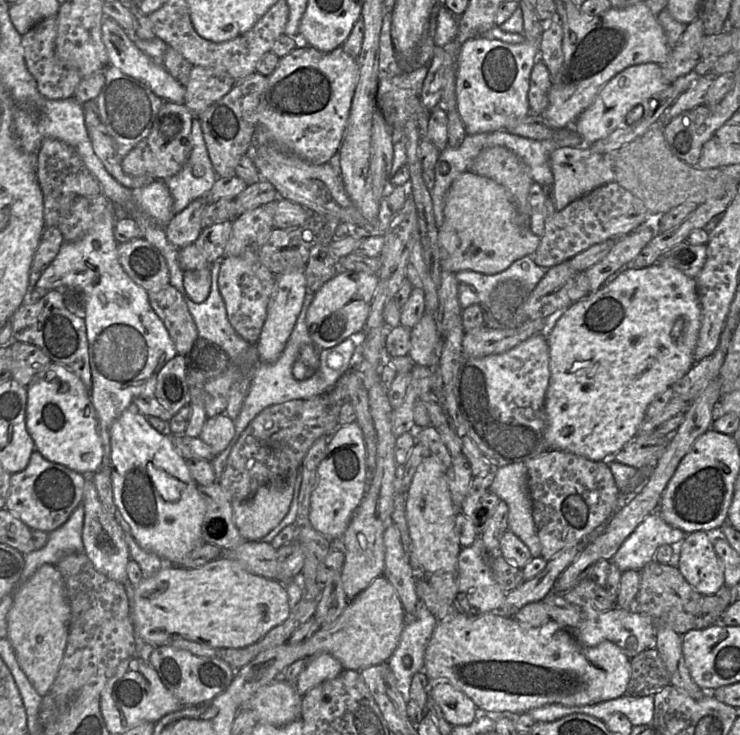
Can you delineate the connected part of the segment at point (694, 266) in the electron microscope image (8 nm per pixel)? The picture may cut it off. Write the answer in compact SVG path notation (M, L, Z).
M683 242L661 254L658 262L675 267L695 279L703 269L706 258L706 245L690 245Z

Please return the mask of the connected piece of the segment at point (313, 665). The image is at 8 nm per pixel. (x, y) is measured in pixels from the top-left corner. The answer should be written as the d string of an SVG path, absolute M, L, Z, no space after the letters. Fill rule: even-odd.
M329 653L308 658L306 667L295 679L297 692L303 696L314 686L337 677L344 670L342 664Z

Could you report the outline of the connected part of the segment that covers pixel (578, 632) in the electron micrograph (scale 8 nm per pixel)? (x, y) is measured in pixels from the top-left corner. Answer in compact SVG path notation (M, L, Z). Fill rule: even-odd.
M573 589L564 593L563 596L568 603L577 605L583 610L583 621L576 629L572 630L576 639L582 644L597 646L603 641L610 641L618 646L629 659L646 649L655 648L656 627L650 617L619 607L614 607L605 612L598 611Z

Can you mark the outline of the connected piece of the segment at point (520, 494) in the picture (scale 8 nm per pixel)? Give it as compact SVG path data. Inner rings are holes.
M517 462L494 469L492 490L508 505L509 529L528 546L533 557L541 557L525 464Z

